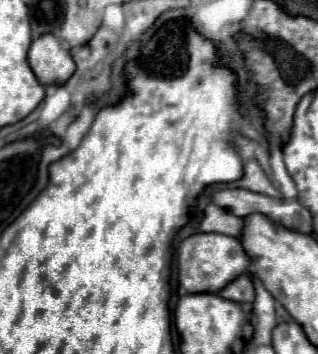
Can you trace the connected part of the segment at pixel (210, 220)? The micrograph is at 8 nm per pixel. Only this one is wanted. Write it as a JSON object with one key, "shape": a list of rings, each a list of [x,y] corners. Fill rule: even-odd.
{"shape":[[[213,203],[205,207],[205,215],[199,223],[199,231],[213,231],[213,233],[223,233],[231,237],[239,237],[241,227],[243,227],[241,217],[233,217],[231,213],[225,213],[225,209]]]}

